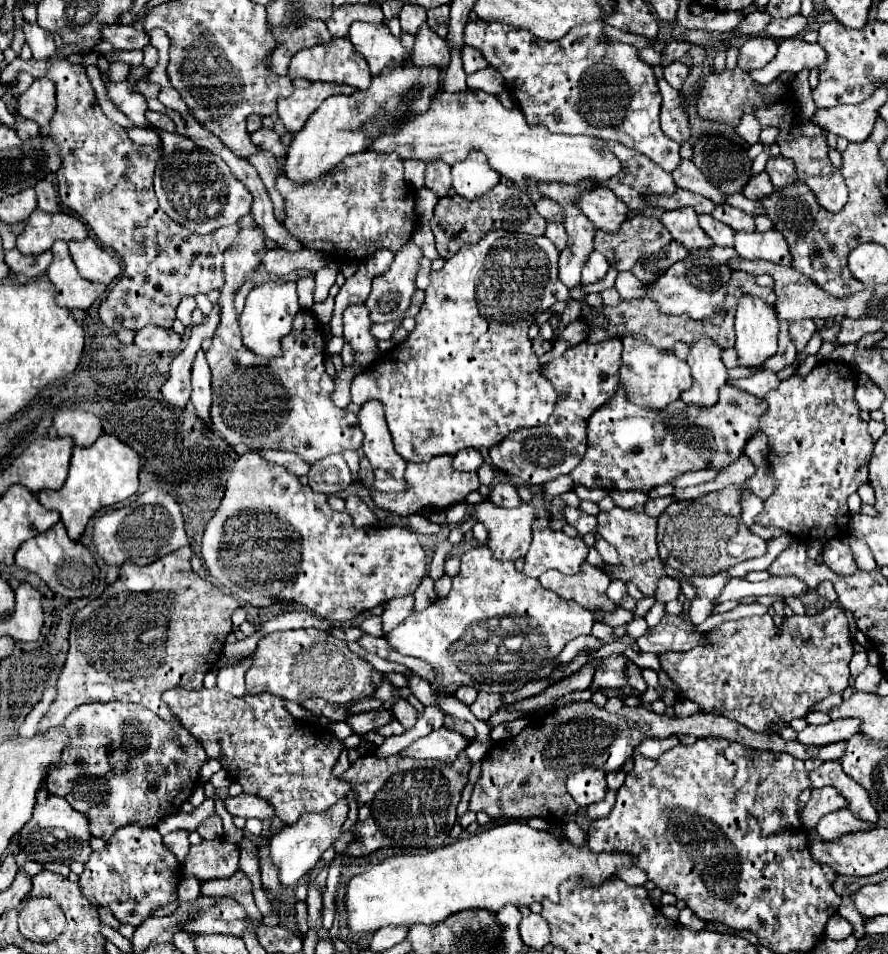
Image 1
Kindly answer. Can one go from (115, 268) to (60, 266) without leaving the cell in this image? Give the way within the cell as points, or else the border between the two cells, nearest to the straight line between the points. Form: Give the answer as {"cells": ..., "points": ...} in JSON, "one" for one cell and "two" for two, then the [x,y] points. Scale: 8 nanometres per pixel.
{"cells":"two","points":[[67,242],[71,259],[79,275],[82,275],[89,281],[105,284],[107,287]]}

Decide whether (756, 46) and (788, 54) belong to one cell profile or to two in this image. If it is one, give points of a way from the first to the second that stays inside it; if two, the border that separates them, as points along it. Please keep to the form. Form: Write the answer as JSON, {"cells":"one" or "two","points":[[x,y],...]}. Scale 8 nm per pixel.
{"cells":"two","points":[[750,72],[752,70],[757,70],[765,67],[775,58],[776,52],[778,51],[778,42]]}

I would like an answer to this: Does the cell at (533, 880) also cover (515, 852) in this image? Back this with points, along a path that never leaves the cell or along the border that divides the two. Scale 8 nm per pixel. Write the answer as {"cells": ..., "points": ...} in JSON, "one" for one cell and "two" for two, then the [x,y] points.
{"cells":"one","points":[[528,866]]}

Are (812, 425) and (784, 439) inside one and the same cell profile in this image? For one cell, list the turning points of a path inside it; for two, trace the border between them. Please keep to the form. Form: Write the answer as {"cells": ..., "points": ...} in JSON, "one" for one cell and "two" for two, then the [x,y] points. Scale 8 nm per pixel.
{"cells":"one","points":[[797,432]]}

